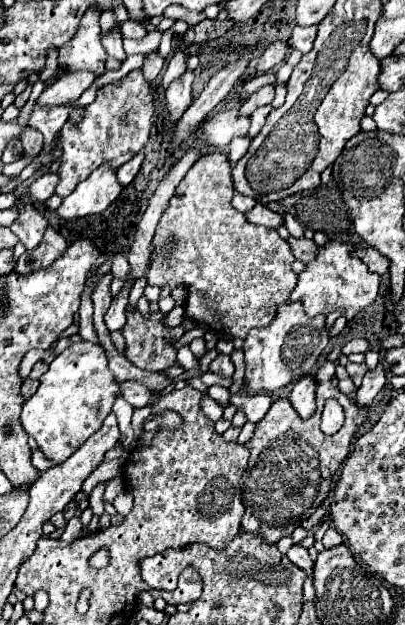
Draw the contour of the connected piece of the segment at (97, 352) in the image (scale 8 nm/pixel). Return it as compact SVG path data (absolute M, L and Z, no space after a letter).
M80 341L64 349L50 369L40 377L38 391L24 403L22 425L32 435L46 459L54 463L66 461L92 433L102 427L102 421L112 411L118 397L118 381L108 369L106 353L100 345Z

